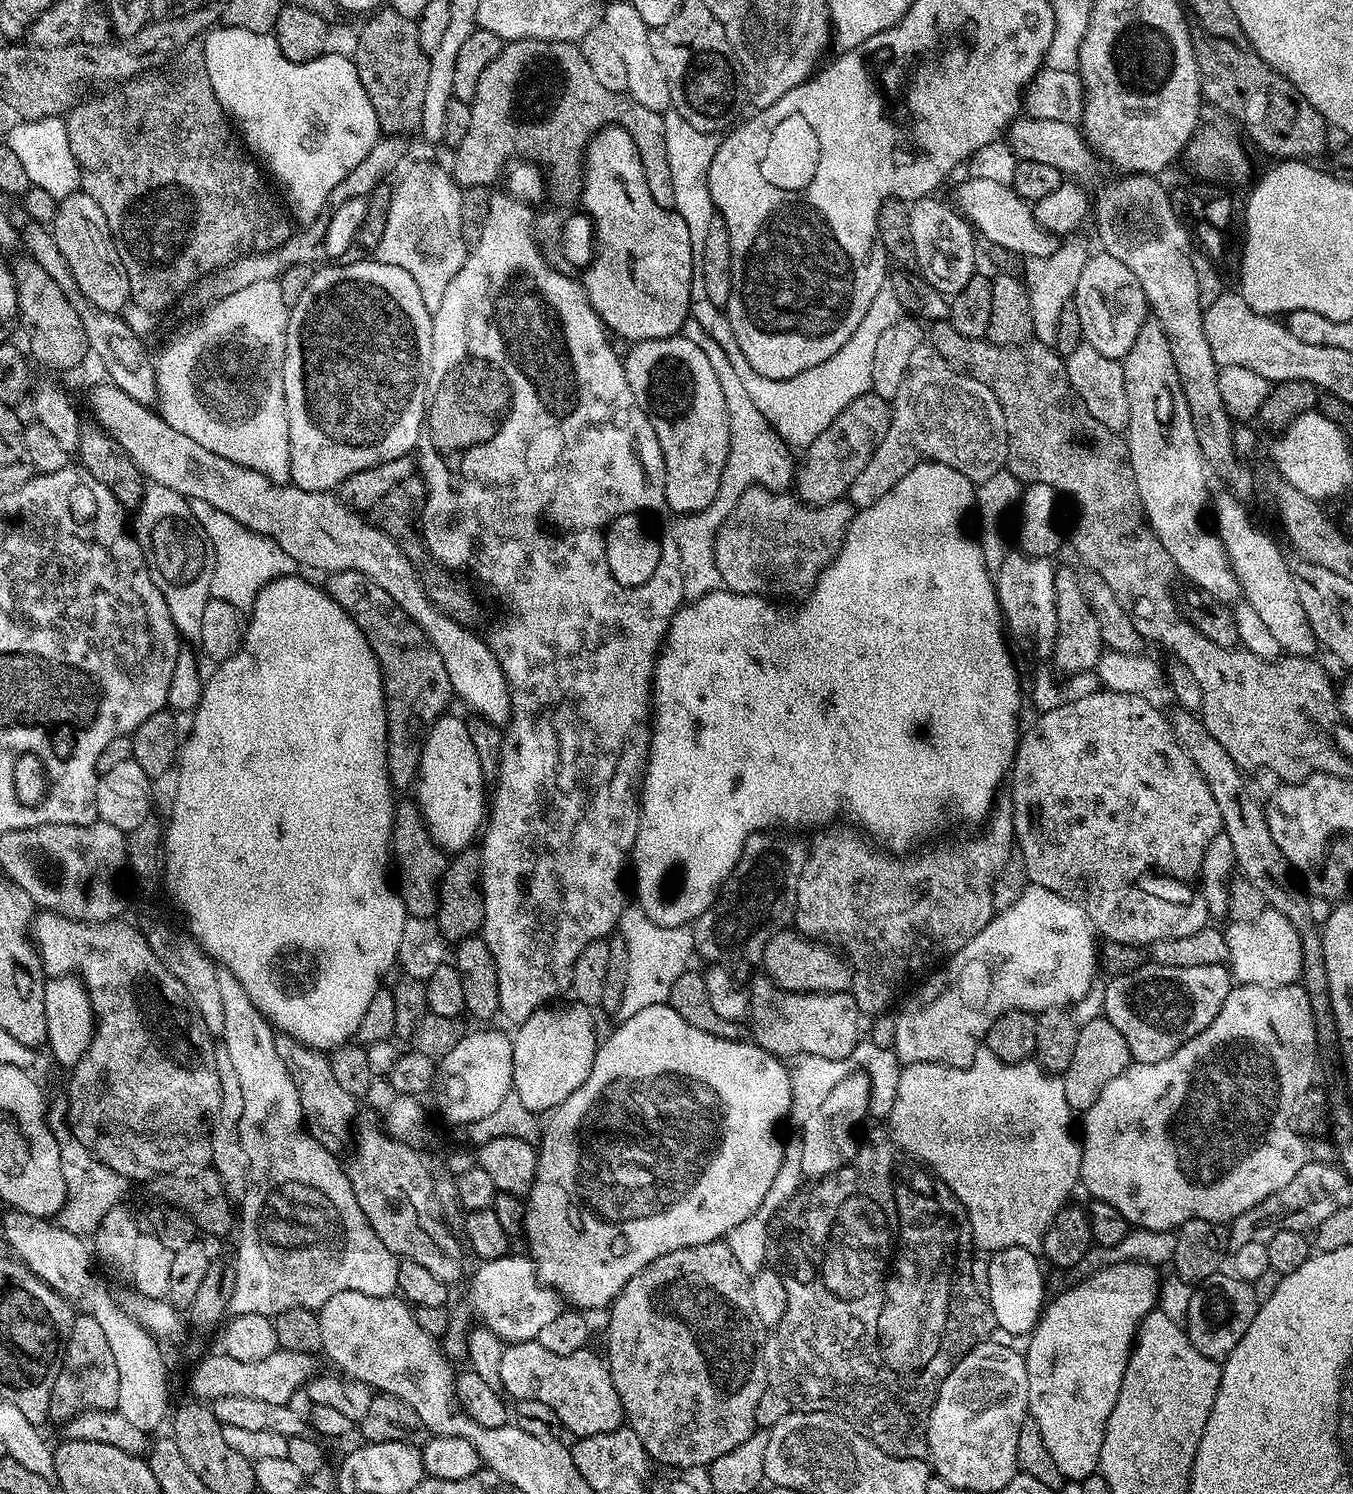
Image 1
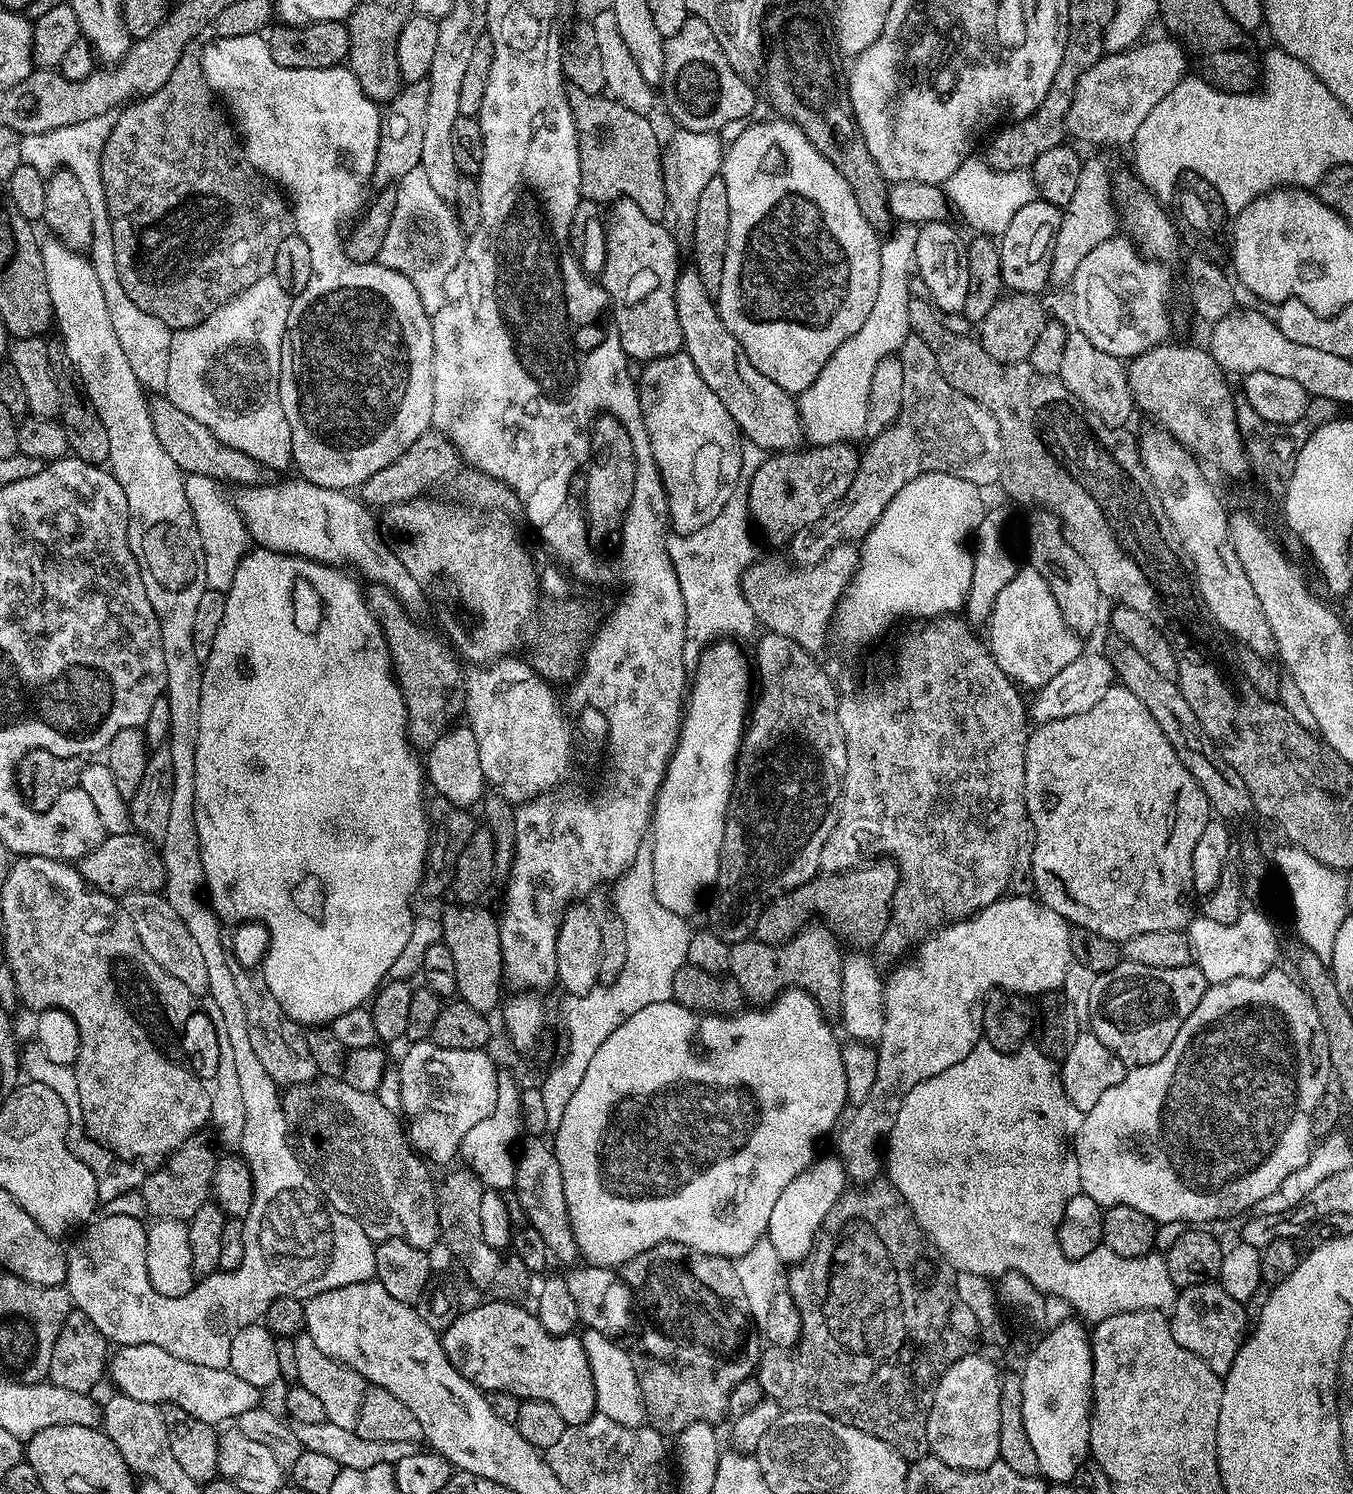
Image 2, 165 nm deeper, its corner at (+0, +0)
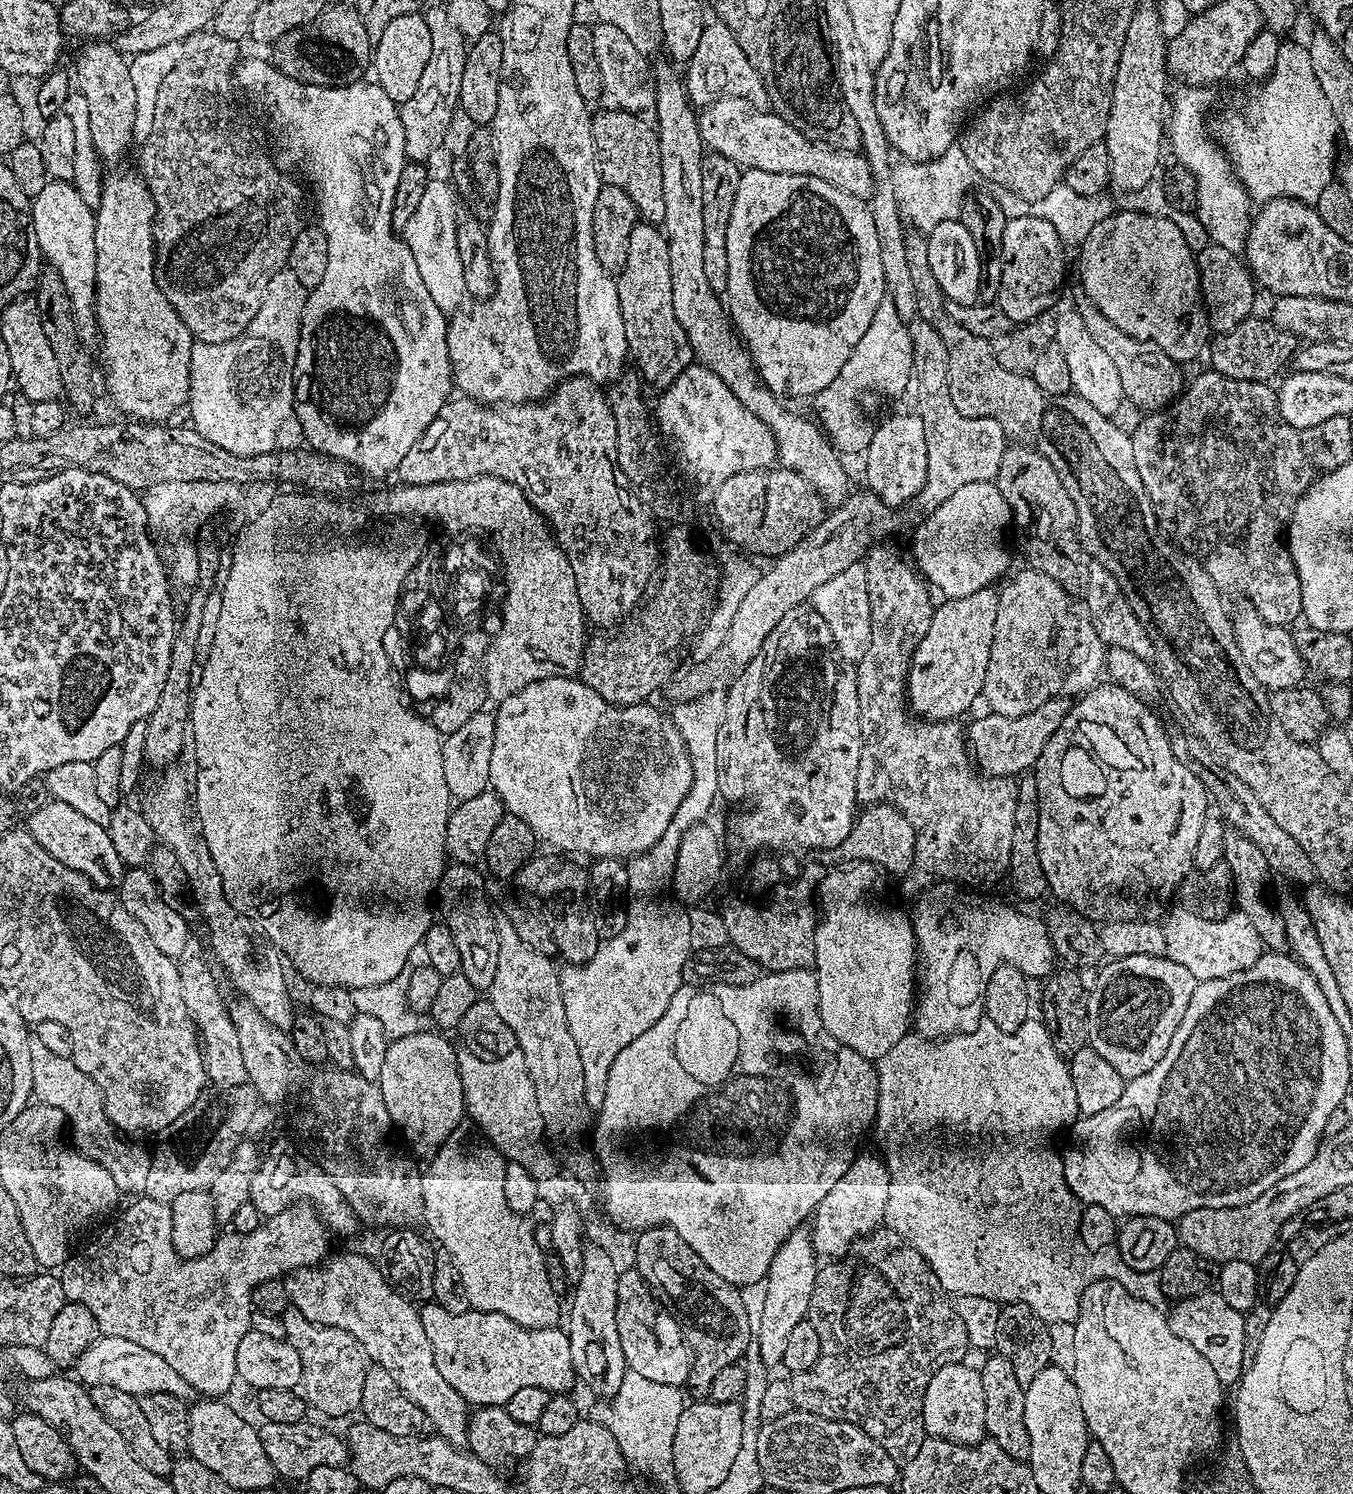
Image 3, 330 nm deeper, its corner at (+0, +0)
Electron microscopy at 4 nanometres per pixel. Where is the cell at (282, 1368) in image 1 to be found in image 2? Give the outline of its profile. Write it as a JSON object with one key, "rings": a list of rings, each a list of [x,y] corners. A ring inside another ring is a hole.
{"rings":[[[126,1344],[115,1349],[110,1360],[110,1380],[117,1384],[119,1391],[130,1398],[138,1398],[138,1402],[150,1402],[167,1406],[177,1404],[186,1414],[198,1418],[202,1422],[213,1426],[220,1426],[223,1420],[235,1421],[237,1416],[246,1414],[246,1410],[257,1407],[261,1403],[261,1389],[250,1386],[250,1382],[238,1378],[228,1368],[211,1368],[198,1366],[194,1362],[186,1362],[182,1358],[174,1358],[170,1350],[162,1350],[162,1346],[153,1344]]]}

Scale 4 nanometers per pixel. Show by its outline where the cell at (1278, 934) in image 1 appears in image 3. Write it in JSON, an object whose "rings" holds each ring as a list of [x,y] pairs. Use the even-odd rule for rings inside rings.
{"rings":[[[1175,910],[1163,921],[1168,947],[1168,959],[1186,966],[1190,974],[1194,974],[1197,982],[1226,978],[1230,974],[1238,974],[1254,962],[1262,954],[1262,945],[1258,938],[1258,930],[1254,930],[1254,922],[1246,918],[1246,914],[1233,911],[1232,915],[1221,920],[1203,920],[1183,910]]]}

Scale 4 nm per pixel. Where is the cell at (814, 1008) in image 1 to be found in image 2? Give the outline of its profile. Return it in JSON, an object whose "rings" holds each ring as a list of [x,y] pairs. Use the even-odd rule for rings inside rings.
{"rings":[[[812,922],[783,944],[767,944],[749,938],[731,945],[728,972],[732,980],[742,986],[742,994],[749,1005],[767,1006],[781,992],[800,988],[813,996],[821,1008],[831,1010],[837,1007],[844,977],[842,951],[840,952],[839,946],[841,947],[835,933],[827,923]]]}

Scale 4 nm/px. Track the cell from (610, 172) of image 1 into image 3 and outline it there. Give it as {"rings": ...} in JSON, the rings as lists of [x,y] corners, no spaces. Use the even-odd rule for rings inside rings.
{"rings":[[[638,222],[630,230],[622,259],[624,269],[620,276],[615,277],[615,282],[622,322],[626,326],[628,350],[631,359],[636,359],[636,364],[640,367],[639,375],[645,381],[648,379],[656,390],[663,390],[671,386],[674,378],[682,374],[682,370],[694,363],[690,342],[678,318],[674,318],[668,238],[657,225]]]}

